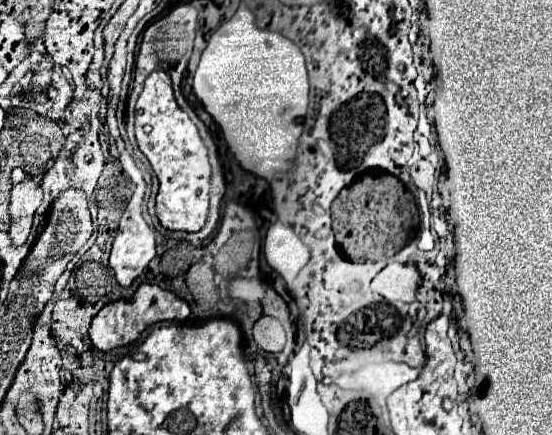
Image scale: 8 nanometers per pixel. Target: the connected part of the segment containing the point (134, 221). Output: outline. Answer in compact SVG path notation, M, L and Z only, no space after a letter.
M117 136L117 150L119 150L119 154L121 154L123 170L127 172L127 176L129 176L131 182L135 184L135 192L133 192L133 196L129 198L127 208L125 208L125 212L123 212L123 216L121 216L121 222L119 222L115 240L113 240L111 256L109 256L109 266L111 266L111 270L115 272L117 282L119 282L123 288L127 288L127 286L131 286L131 282L143 272L143 268L153 260L153 256L155 256L155 236L153 236L153 230L147 226L147 222L145 222L143 216L141 216L141 202L143 202L143 194L145 194L145 180L143 180L141 172L137 170L133 158L131 158L129 152L125 150L125 144L123 144L121 136Z

